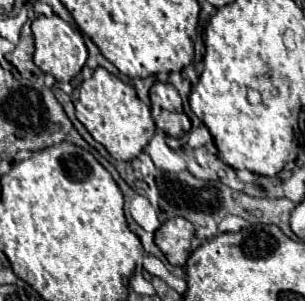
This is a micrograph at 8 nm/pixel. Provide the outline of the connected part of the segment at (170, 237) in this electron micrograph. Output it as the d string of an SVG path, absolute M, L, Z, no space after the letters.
M183 217L167 219L155 231L155 243L167 257L171 265L185 265L187 257L191 255L191 239L195 237L193 225Z

